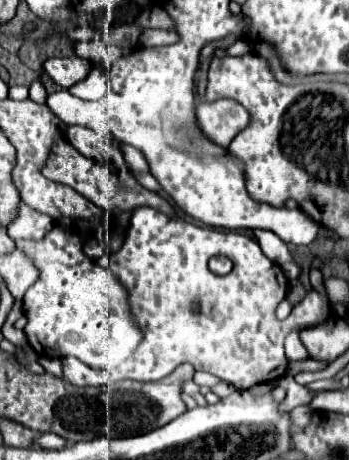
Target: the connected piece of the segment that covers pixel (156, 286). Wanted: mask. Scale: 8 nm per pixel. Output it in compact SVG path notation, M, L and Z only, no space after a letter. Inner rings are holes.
M139 207L133 211L123 247L117 253L111 253L109 269L115 271L123 285L127 285L133 315L143 329L143 341L123 363L123 369L119 369L119 379L159 381L175 371L181 363L191 363L195 371L213 373L231 383L235 389L245 391L269 379L283 377L289 365L283 353L283 335L287 335L293 327L313 325L313 321L323 319L327 311L325 301L317 291L311 289L305 295L305 301L297 303L285 321L277 321L273 313L277 303L283 299L279 267L265 257L265 253L261 253L261 247L253 239L235 231L217 231L186 220L171 219L153 207ZM213 255L227 255L233 261L233 273L223 277L211 273L207 269L207 261ZM195 301L201 307L199 315L189 311L189 305Z

